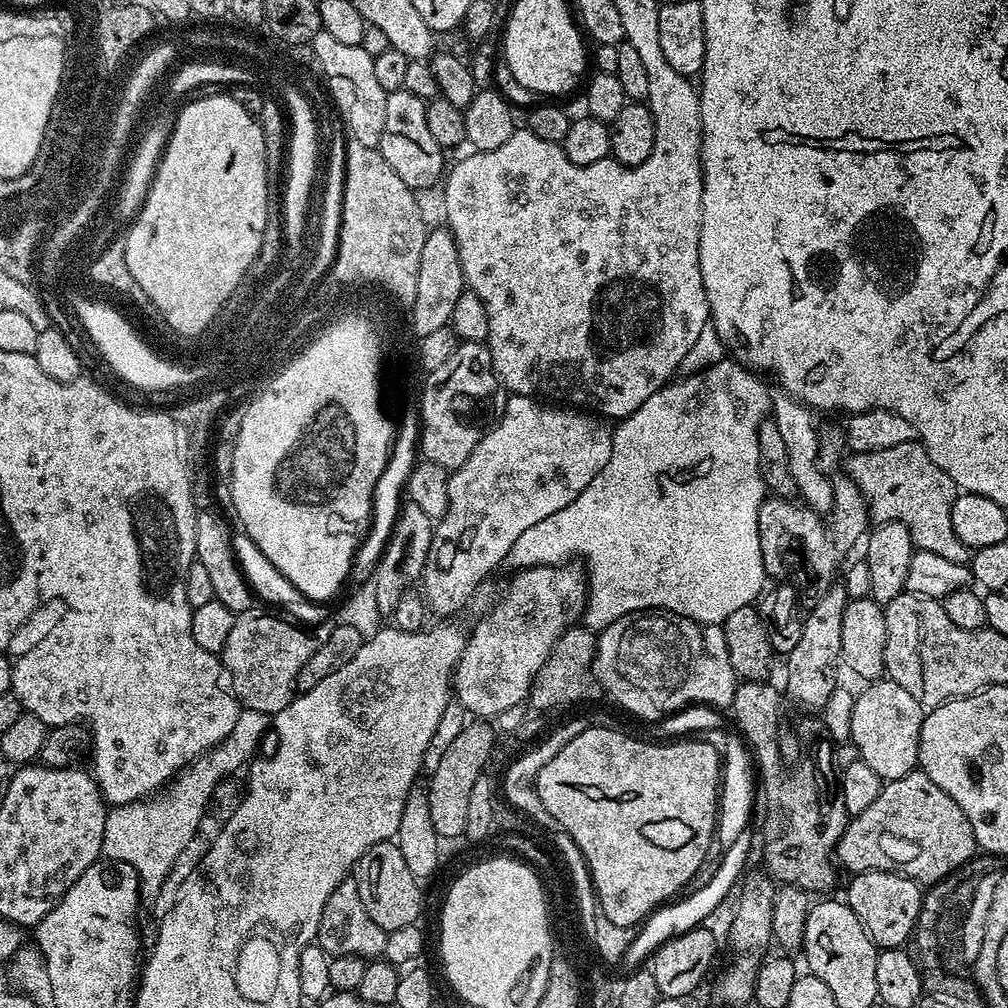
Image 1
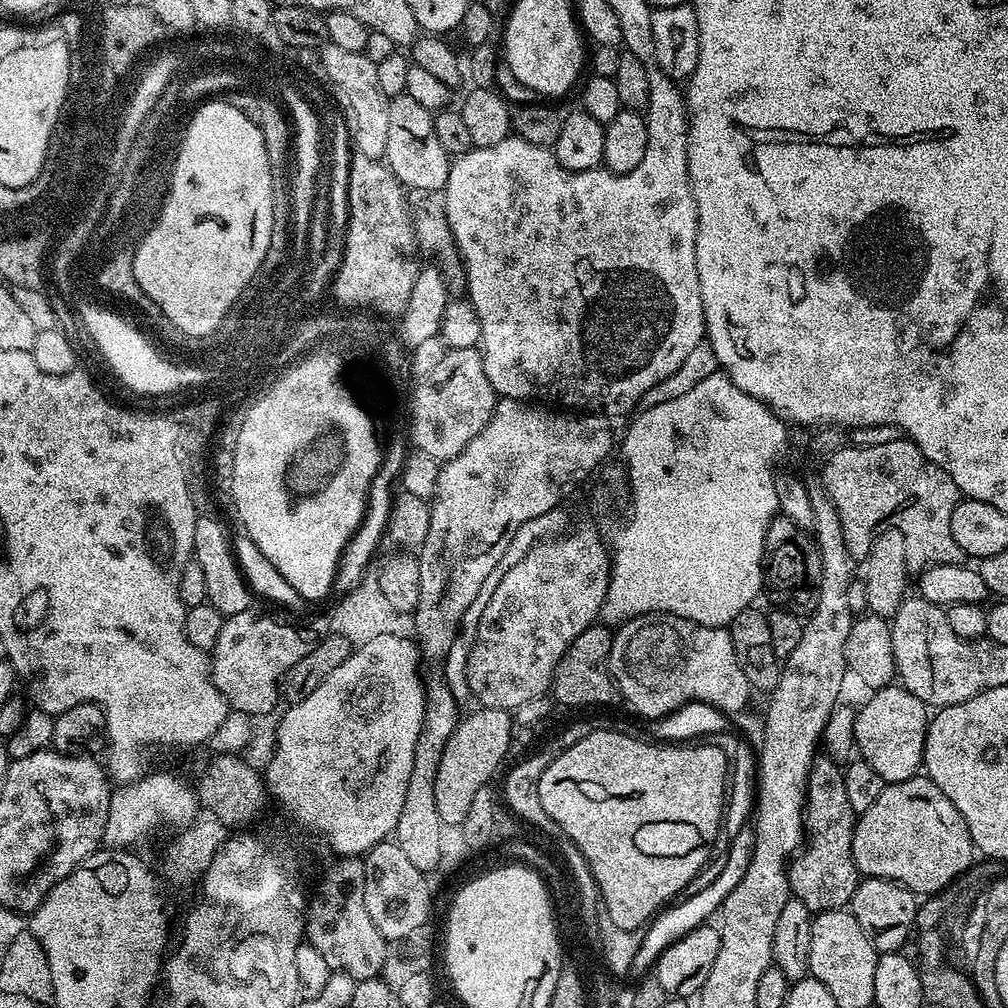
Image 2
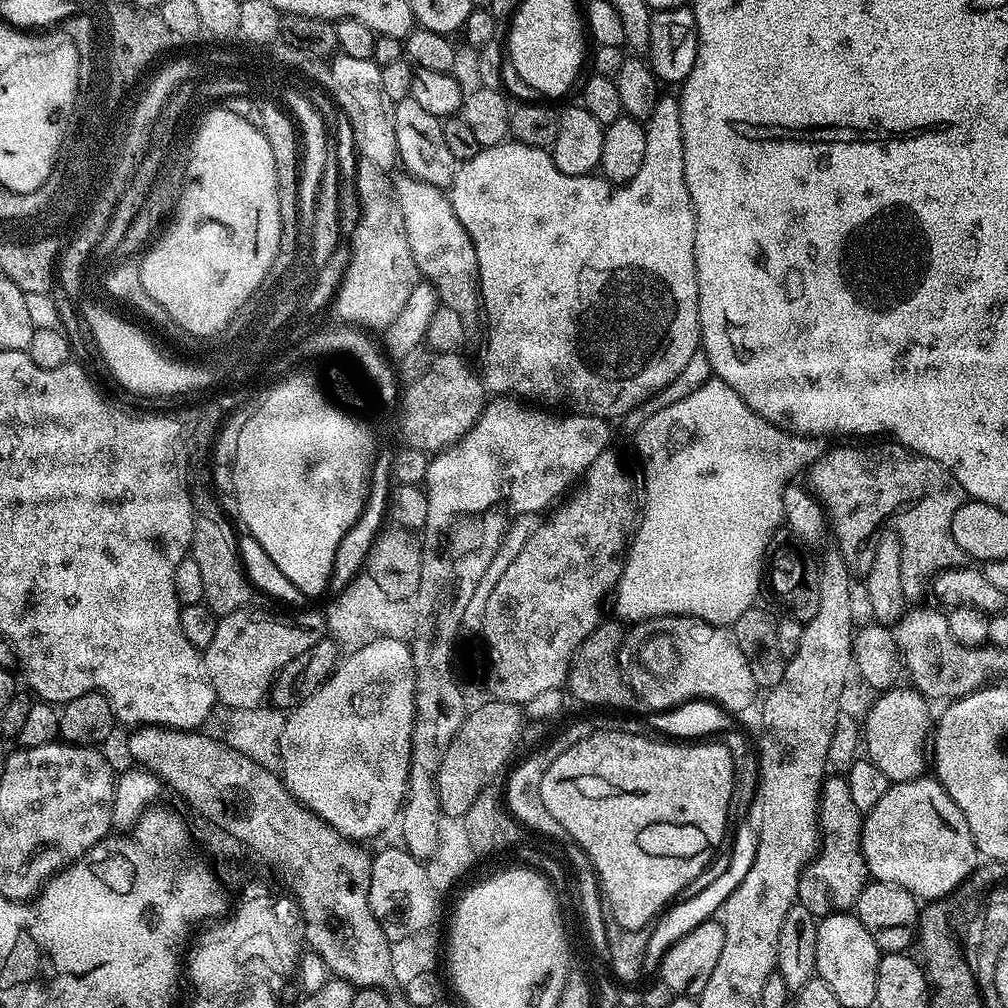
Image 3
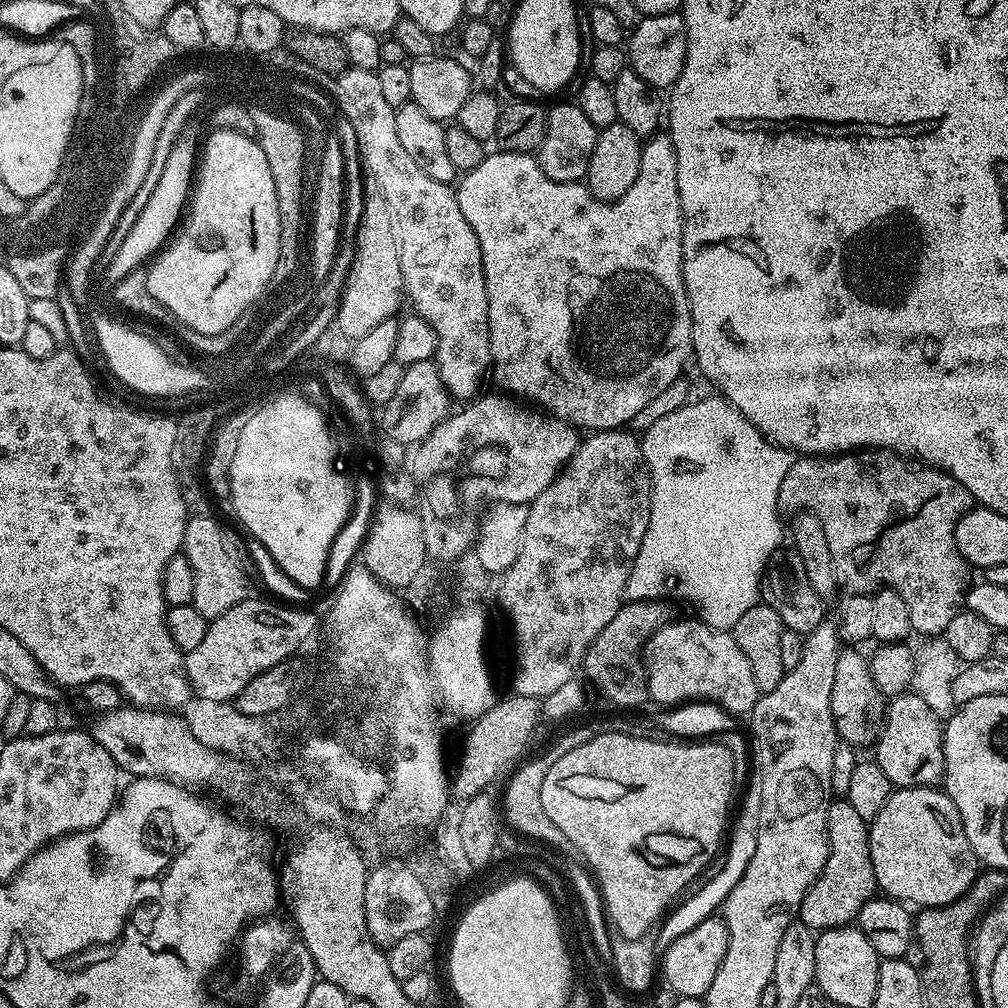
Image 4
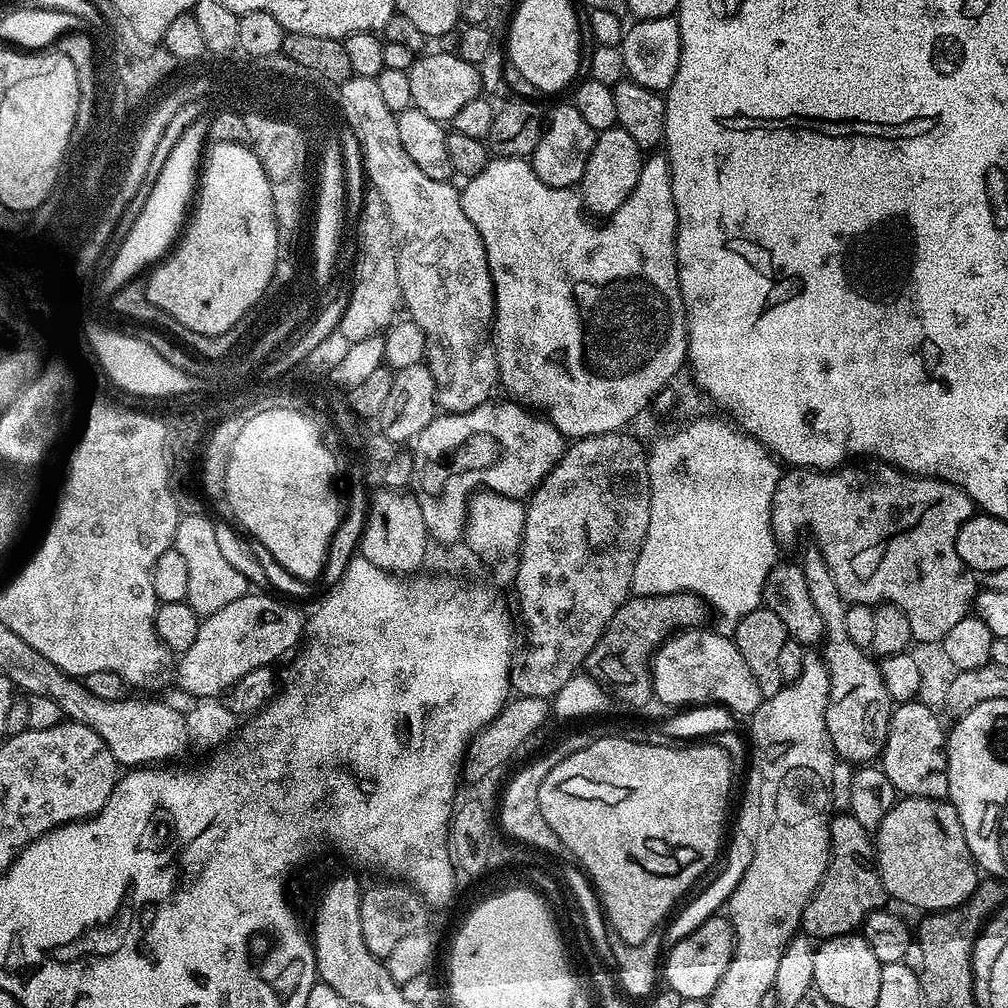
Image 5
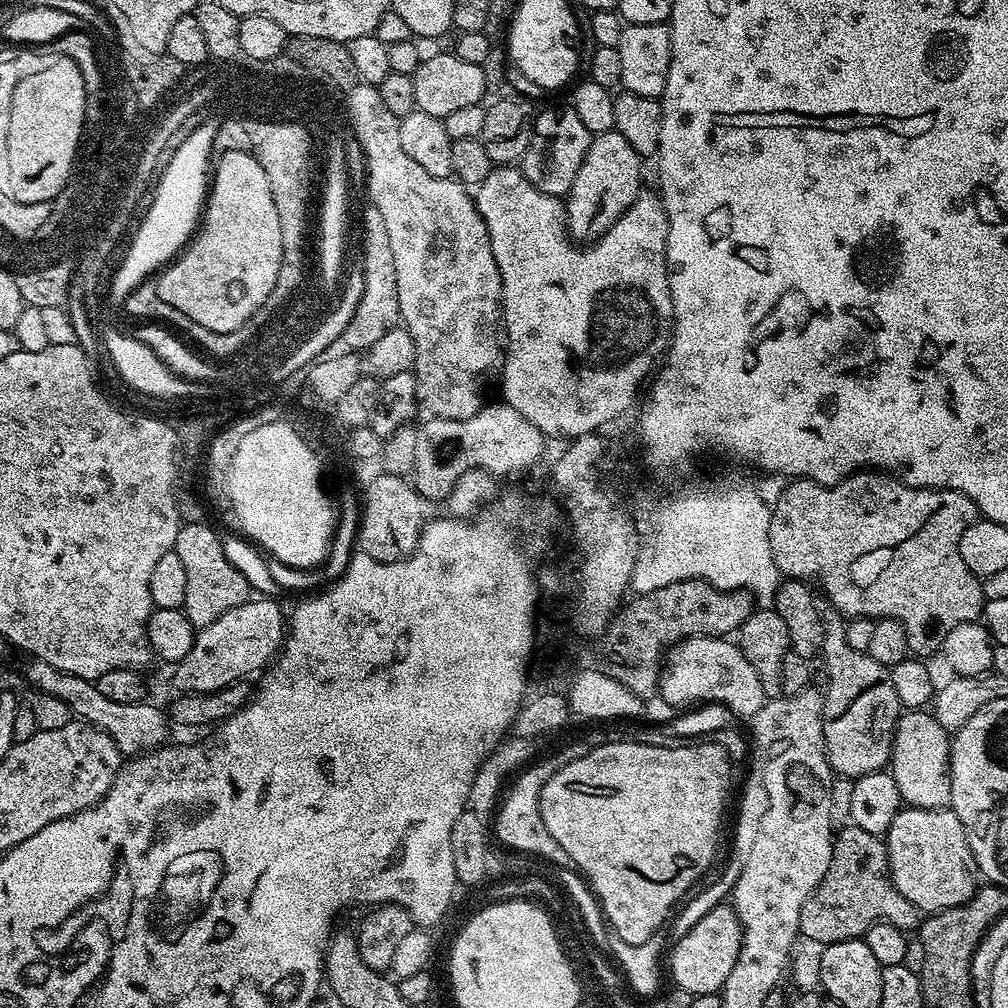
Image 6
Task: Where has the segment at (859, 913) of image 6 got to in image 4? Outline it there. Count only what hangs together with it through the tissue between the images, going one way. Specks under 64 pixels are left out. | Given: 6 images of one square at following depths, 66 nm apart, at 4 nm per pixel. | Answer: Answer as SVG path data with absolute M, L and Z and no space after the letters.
M844 798L844 808L840 808L840 824L836 824L836 828L840 828L840 840L828 840L828 872L820 871L824 880L828 880L828 912L820 912L820 932L824 931L824 916L832 920L833 928L853 923L866 900L877 891L873 863L870 862L868 822L859 817L854 806L848 808L848 803Z

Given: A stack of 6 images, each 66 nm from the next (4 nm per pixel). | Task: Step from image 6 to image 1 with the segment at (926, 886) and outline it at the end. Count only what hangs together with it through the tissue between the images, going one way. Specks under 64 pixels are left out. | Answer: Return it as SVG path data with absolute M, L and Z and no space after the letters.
M913 770L902 778L887 781L878 798L874 798L874 803L862 810L862 814L849 819L845 833L837 842L834 856L839 867L844 867L848 874L898 872L901 876L909 876L921 886L933 886L962 868L977 852L974 830L962 806L958 806L958 802L954 802L954 798L950 798L942 786L934 786L926 773Z

